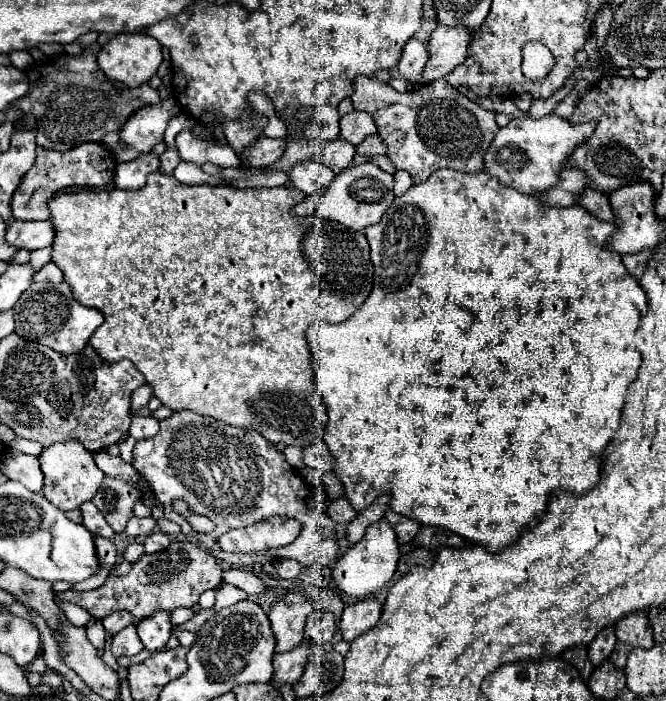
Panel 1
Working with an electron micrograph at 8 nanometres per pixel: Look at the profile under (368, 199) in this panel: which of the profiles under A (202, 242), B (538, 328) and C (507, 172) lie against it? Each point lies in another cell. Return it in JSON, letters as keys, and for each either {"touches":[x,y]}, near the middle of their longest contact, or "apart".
{"A":{"touches":[322,217]},"B":{"touches":[382,216]},"C":"apart"}

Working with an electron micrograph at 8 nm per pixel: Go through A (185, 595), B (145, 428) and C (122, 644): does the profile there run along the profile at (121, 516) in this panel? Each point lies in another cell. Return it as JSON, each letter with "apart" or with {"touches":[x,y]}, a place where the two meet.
{"A":"apart","B":"apart","C":"apart"}

